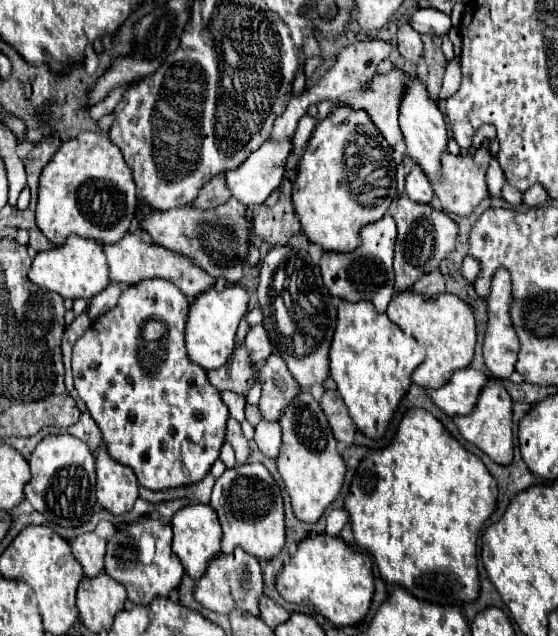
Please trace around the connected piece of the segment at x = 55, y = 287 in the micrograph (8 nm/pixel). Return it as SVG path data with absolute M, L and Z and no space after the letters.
M70 235L62 247L54 247L50 251L42 251L36 255L30 273L30 281L42 289L54 291L64 299L90 299L96 293L104 291L110 285L108 279L108 261L104 249L94 239L84 239L78 235Z

